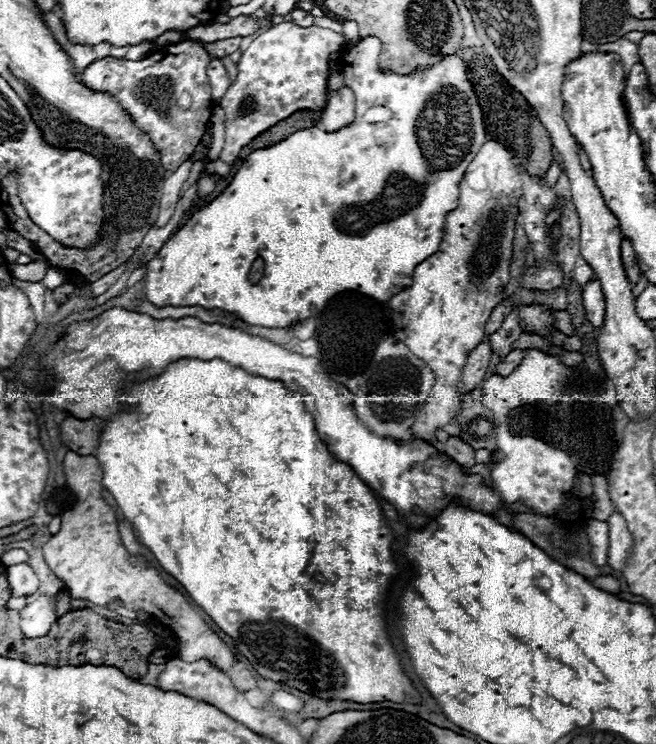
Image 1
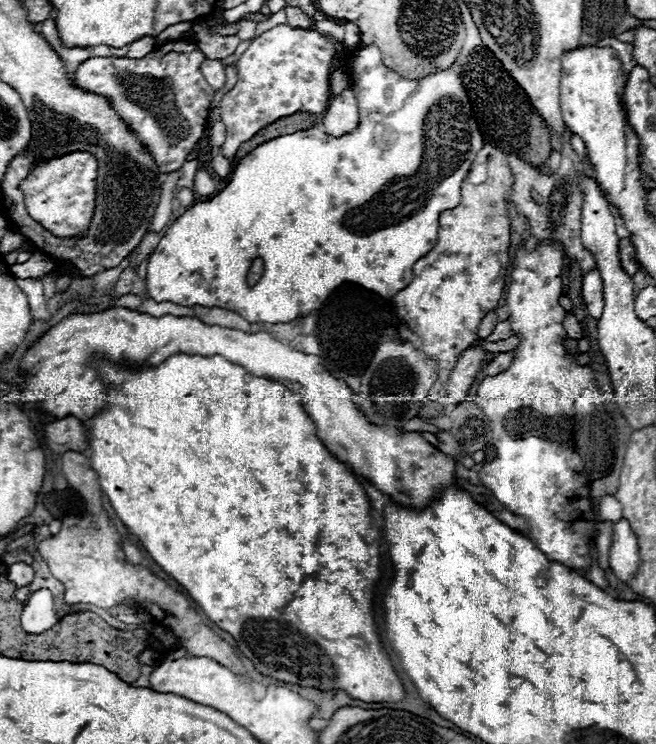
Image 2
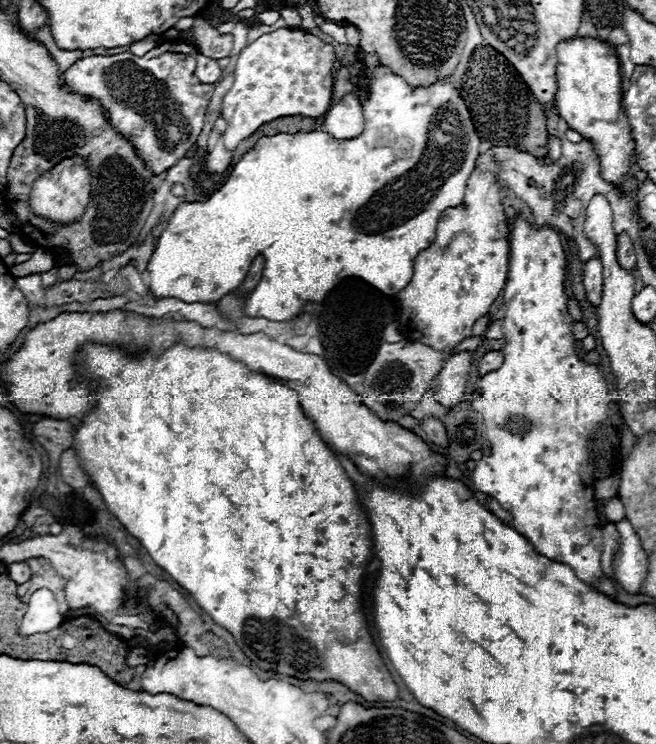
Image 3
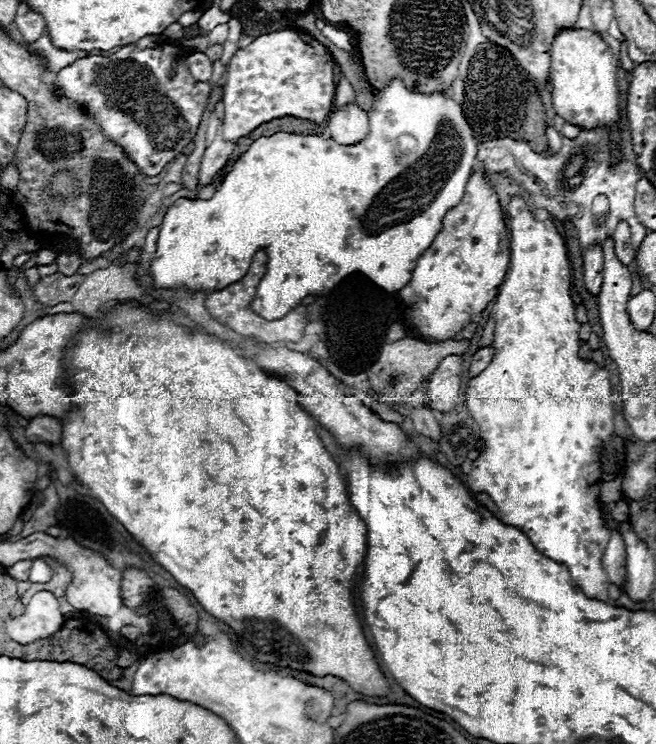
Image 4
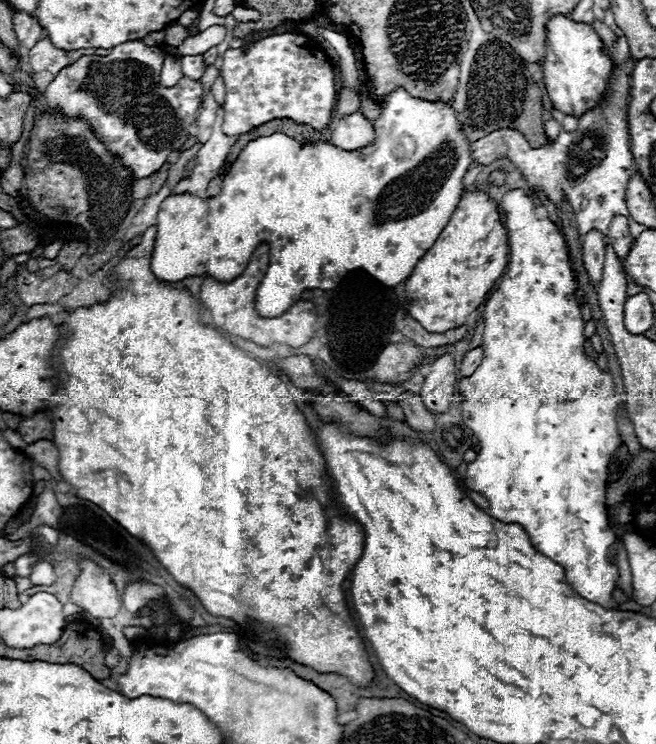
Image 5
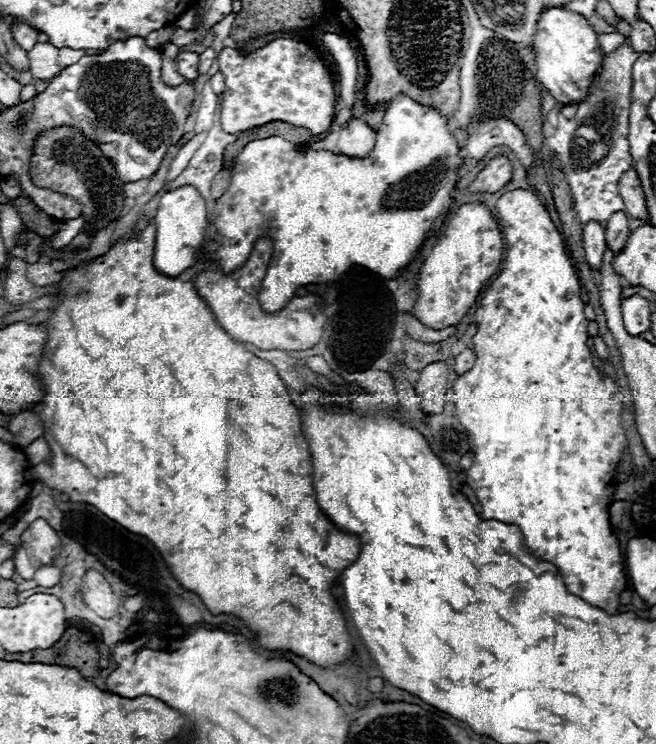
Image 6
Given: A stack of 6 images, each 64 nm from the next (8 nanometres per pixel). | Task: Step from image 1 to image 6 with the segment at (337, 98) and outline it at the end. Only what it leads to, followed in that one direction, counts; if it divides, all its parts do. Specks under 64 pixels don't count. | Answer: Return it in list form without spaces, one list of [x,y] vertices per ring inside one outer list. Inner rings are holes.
[[[350,120],[340,132],[338,152],[350,158],[366,158],[376,144],[376,132],[362,120]]]

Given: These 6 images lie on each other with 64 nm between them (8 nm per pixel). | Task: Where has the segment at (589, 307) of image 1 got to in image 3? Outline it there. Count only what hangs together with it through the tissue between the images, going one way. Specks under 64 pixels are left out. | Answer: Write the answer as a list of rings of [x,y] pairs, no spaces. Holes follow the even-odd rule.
[[[598,256],[590,258],[584,264],[584,290],[588,294],[588,300],[598,306],[602,298],[602,262]]]

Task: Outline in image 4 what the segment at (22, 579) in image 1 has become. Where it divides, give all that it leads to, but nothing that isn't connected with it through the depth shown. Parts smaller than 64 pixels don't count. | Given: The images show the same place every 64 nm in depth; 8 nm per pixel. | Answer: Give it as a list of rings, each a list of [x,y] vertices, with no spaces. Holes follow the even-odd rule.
[[[20,560],[20,562],[16,562],[16,564],[8,570],[8,574],[10,574],[14,580],[26,580],[28,574],[30,574],[30,566],[32,566],[32,560]]]

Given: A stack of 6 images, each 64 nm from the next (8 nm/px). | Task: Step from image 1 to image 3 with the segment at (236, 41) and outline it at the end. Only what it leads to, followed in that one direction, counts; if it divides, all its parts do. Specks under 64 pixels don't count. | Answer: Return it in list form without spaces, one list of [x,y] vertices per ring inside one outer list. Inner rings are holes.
[[[198,18],[192,26],[194,38],[196,38],[196,48],[200,54],[206,54],[212,60],[226,58],[230,48],[232,48],[232,36],[220,36],[212,26],[204,22],[204,18]]]

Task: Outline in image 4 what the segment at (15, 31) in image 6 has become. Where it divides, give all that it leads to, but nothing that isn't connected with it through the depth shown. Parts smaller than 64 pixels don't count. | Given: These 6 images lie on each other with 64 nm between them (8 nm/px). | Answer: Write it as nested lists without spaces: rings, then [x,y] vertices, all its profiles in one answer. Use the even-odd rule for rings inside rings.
[[[24,2],[18,6],[16,10],[16,18],[14,18],[14,26],[18,28],[22,40],[30,46],[34,44],[46,30],[44,18],[38,12],[32,12]]]

